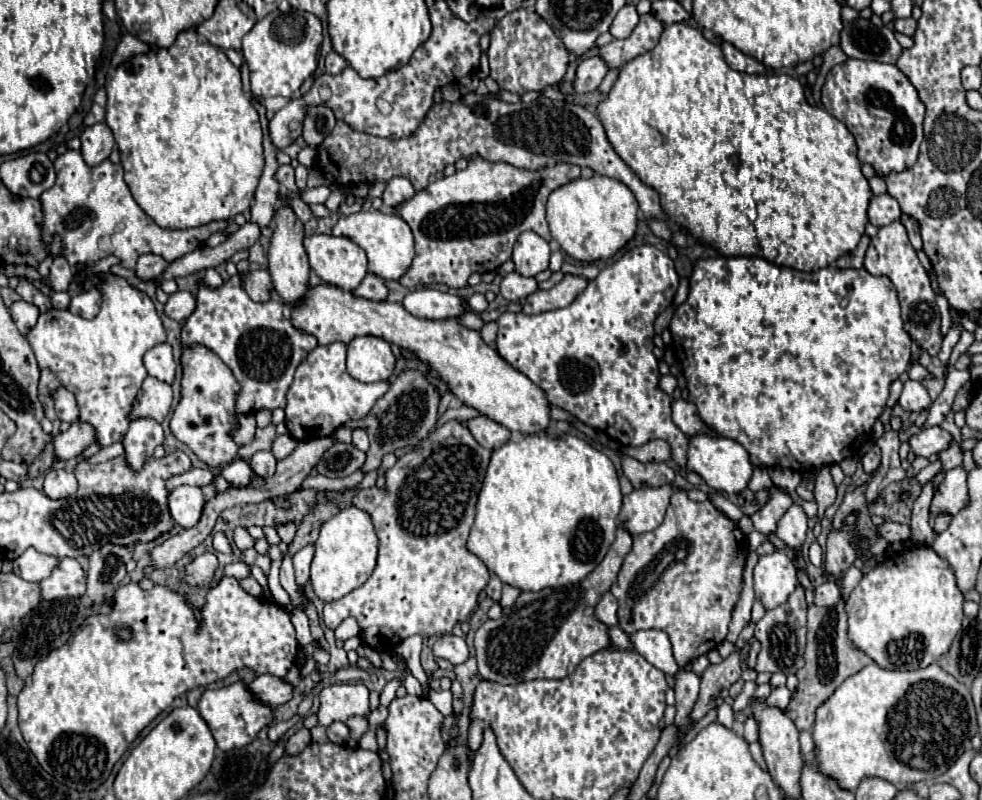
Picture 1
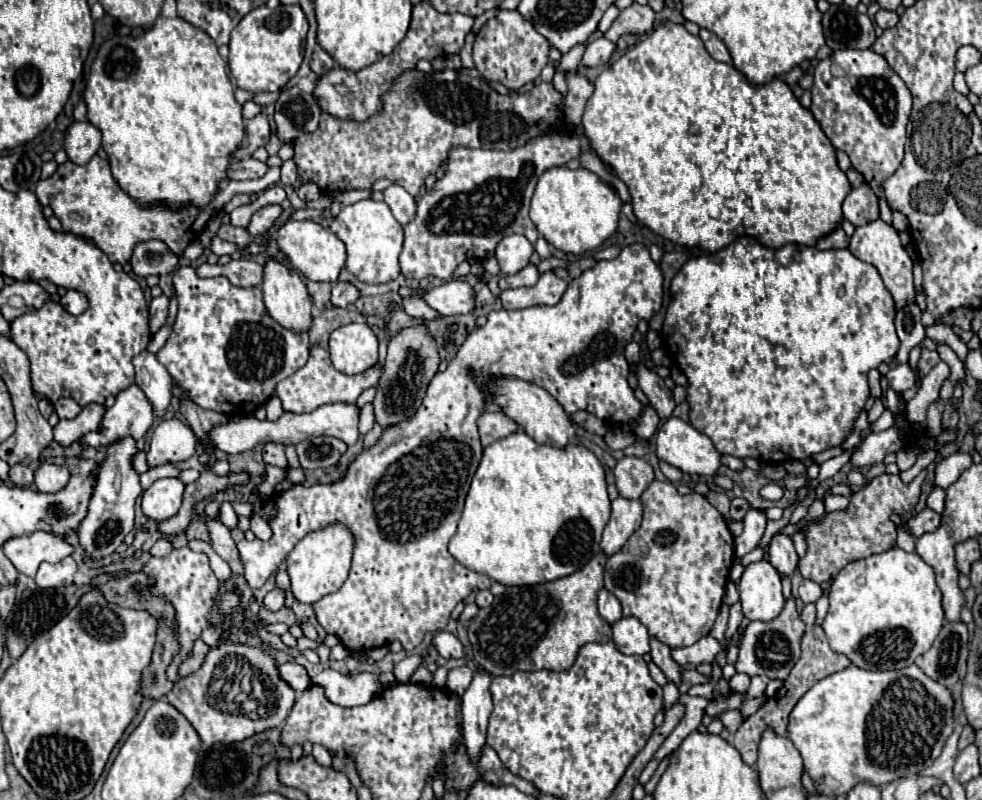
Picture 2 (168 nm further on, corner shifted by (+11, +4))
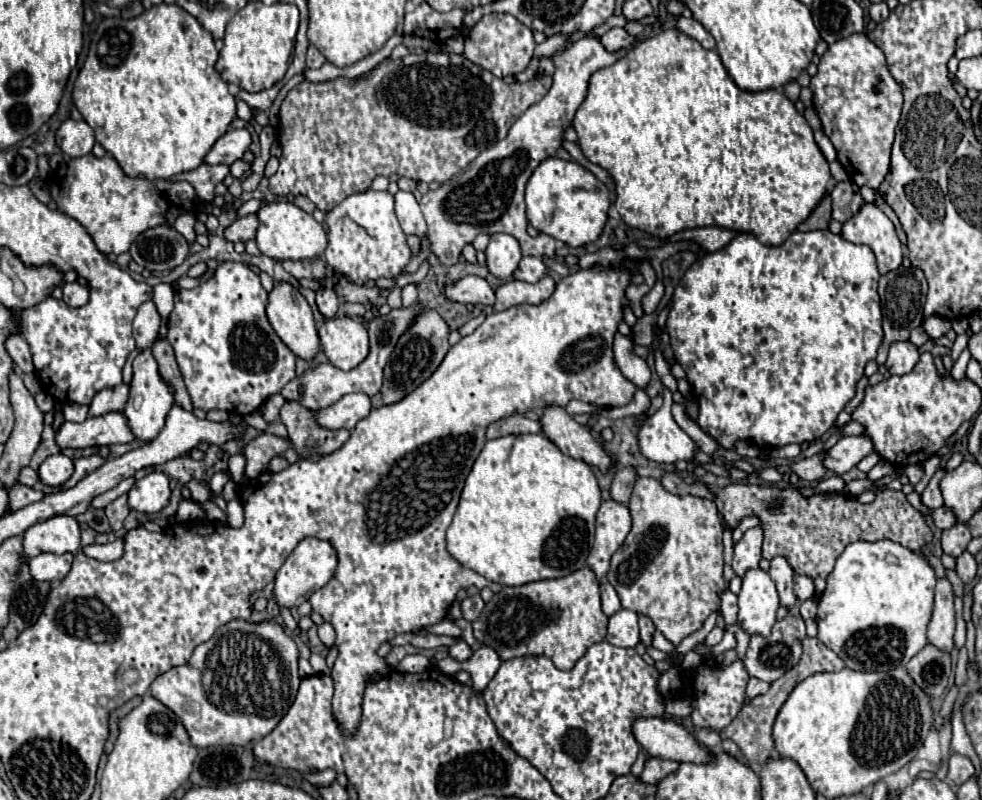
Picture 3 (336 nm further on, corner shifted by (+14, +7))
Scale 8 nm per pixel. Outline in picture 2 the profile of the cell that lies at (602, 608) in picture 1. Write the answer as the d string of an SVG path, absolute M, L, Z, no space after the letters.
M602 588L598 594L598 610L600 610L600 616L604 620L608 620L610 624L614 624L622 618L622 608L620 608L618 598L612 592L608 592L606 588Z

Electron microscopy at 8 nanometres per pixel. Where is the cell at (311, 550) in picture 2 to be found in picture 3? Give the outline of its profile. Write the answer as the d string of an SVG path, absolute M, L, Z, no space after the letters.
M305 537L299 541L299 545L291 551L291 555L281 565L277 579L275 579L275 597L281 607L299 607L303 601L307 601L315 591L325 587L329 579L333 579L337 569L337 551L329 541L317 539L317 537Z

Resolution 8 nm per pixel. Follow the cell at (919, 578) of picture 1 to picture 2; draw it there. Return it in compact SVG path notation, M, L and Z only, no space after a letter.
M892 548L882 554L872 554L862 560L848 562L830 584L830 608L822 622L830 648L864 670L902 670L924 654L944 624L942 594L934 580L934 570L916 552Z

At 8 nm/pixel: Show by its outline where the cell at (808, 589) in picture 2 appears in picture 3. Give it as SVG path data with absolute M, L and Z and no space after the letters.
M795 575L795 595L799 601L807 601L811 599L815 593L815 587L813 587L813 579L809 577L803 577L803 575Z

